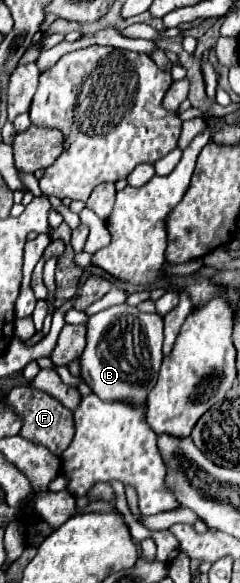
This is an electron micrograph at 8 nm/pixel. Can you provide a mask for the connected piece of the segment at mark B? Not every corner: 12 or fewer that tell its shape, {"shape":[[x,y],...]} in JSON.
{"shape":[[90,316],[80,378],[102,400],[144,402],[162,316]]}

